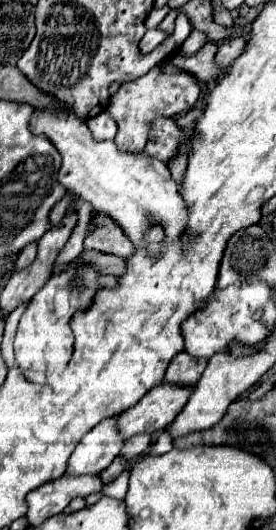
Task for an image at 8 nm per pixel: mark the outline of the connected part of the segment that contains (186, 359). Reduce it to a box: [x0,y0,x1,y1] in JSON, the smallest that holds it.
[164,351,206,387]

